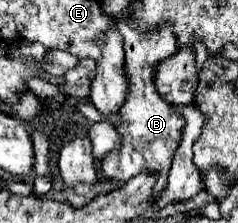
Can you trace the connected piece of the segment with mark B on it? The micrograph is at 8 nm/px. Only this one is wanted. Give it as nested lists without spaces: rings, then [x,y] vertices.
[[[120,20],[116,22],[116,30],[124,36],[124,68],[126,68],[124,76],[128,80],[128,96],[118,110],[118,116],[122,118],[122,124],[116,126],[122,140],[120,150],[116,148],[106,154],[106,158],[102,160],[102,174],[108,180],[130,180],[136,174],[148,170],[156,174],[154,196],[158,196],[166,182],[172,154],[180,144],[184,118],[180,118],[176,108],[158,94],[154,84],[154,74],[160,62],[176,54],[178,40],[172,32],[172,24],[164,24],[152,32],[138,32],[138,30],[132,30],[130,24]]]

